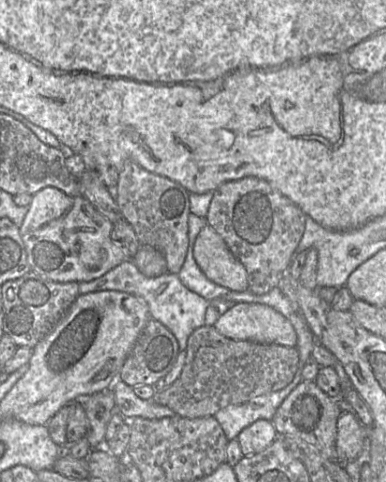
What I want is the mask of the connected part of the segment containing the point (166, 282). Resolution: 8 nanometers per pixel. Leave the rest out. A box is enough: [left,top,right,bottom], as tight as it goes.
[78,260,209,351]

